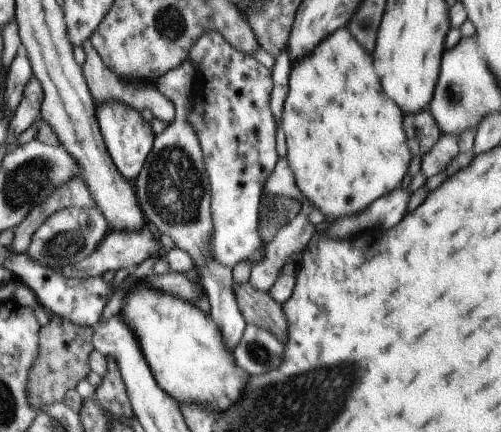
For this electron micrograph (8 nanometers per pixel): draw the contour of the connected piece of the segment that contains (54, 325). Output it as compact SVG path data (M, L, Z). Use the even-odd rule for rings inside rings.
M56 315L40 328L39 353L27 380L27 396L34 407L41 403L41 410L46 410L45 403L62 401L70 389L74 389L82 378L86 378L91 371L89 354L94 349L93 331L94 327L77 325Z

